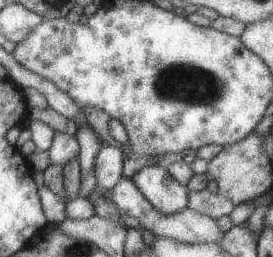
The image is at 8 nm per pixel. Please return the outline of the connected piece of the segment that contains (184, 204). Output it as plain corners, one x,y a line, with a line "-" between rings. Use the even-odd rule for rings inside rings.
145,166
131,179
135,181
153,207
161,210
165,215
173,215
189,208
188,187
181,185
162,166

